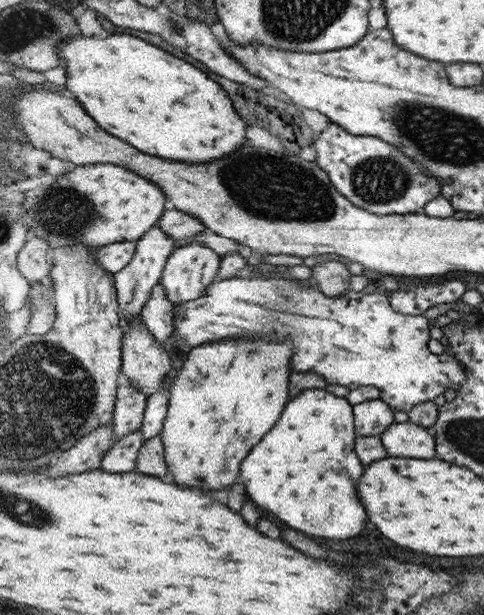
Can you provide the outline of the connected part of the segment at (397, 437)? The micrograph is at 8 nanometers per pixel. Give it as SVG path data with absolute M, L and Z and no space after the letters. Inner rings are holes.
M410 420L393 422L381 435L381 442L392 457L432 459L436 457L436 438L432 431Z

